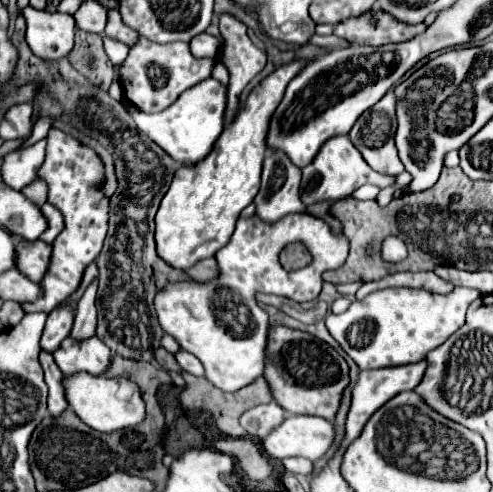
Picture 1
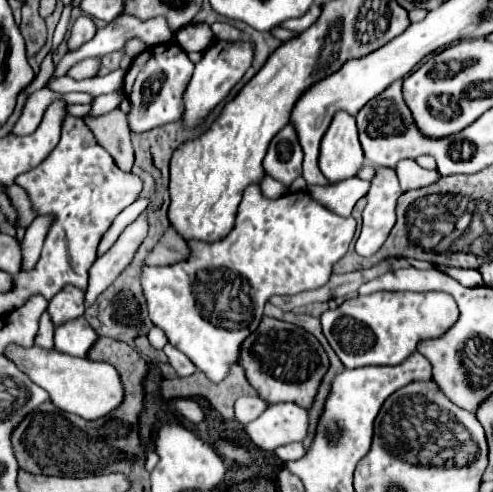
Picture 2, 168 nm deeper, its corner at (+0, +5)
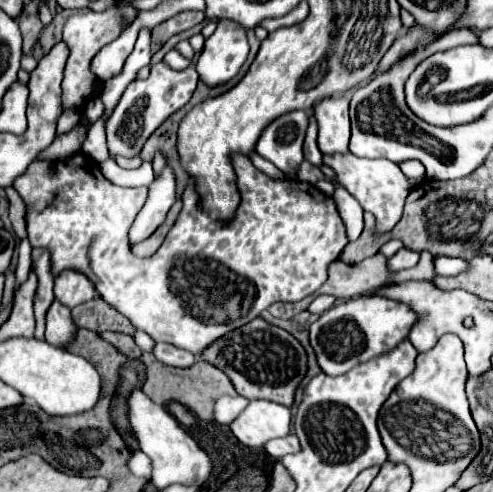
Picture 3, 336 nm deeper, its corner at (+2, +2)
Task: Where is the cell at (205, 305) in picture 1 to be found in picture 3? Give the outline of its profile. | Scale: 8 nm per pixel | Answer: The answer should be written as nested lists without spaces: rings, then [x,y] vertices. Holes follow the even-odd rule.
[[[78,151],[62,161],[36,159],[28,171],[14,181],[14,189],[26,203],[26,231],[32,247],[48,249],[52,253],[50,261],[54,277],[66,269],[84,273],[94,283],[100,297],[120,309],[120,313],[124,313],[136,329],[146,331],[154,341],[176,345],[200,357],[206,347],[226,333],[250,323],[272,303],[294,303],[318,291],[328,277],[328,265],[338,259],[348,243],[346,227],[332,197],[304,181],[270,179],[246,157],[234,155],[232,163],[238,175],[238,189],[242,193],[236,219],[230,225],[220,225],[206,217],[206,213],[196,207],[196,189],[188,185],[182,195],[184,207],[174,223],[174,229],[170,229],[162,247],[148,259],[136,259],[128,245],[128,225],[143,207],[148,188],[114,185],[102,175],[98,163],[88,159],[86,153]]]

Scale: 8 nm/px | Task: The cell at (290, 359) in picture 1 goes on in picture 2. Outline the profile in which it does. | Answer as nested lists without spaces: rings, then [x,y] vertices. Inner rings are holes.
[[[264,316],[258,330],[250,334],[246,342],[242,342],[238,364],[246,370],[250,386],[254,386],[258,396],[268,404],[294,402],[308,410],[312,406],[320,380],[328,370],[328,356],[320,342],[306,330]]]

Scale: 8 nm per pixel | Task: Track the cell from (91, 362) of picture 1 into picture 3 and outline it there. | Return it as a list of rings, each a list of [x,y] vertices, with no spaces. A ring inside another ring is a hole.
[[[54,301],[46,315],[46,341],[54,347],[66,349],[66,345],[70,345],[70,341],[76,337],[78,329],[80,327],[76,327],[70,309]]]

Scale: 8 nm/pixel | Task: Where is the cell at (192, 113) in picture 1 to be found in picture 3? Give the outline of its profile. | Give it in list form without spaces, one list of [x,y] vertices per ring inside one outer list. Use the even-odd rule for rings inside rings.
[[[220,21],[212,37],[206,39],[194,67],[206,87],[218,87],[238,75],[248,57],[248,41],[242,25]]]

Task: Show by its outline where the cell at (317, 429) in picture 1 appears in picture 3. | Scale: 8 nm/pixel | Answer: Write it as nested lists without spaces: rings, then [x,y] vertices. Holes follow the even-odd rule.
[[[250,401],[240,417],[230,425],[232,433],[248,447],[264,447],[270,439],[290,435],[290,407],[272,401]]]

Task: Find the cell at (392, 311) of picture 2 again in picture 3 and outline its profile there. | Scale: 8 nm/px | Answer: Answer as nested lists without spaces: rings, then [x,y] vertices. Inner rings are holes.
[[[354,297],[342,305],[336,305],[328,311],[324,311],[312,325],[310,325],[310,343],[316,351],[318,365],[326,375],[344,375],[352,367],[366,363],[378,355],[384,355],[392,349],[396,349],[412,331],[412,325],[416,325],[418,315],[414,309],[410,309],[406,303],[392,301],[386,297]]]

